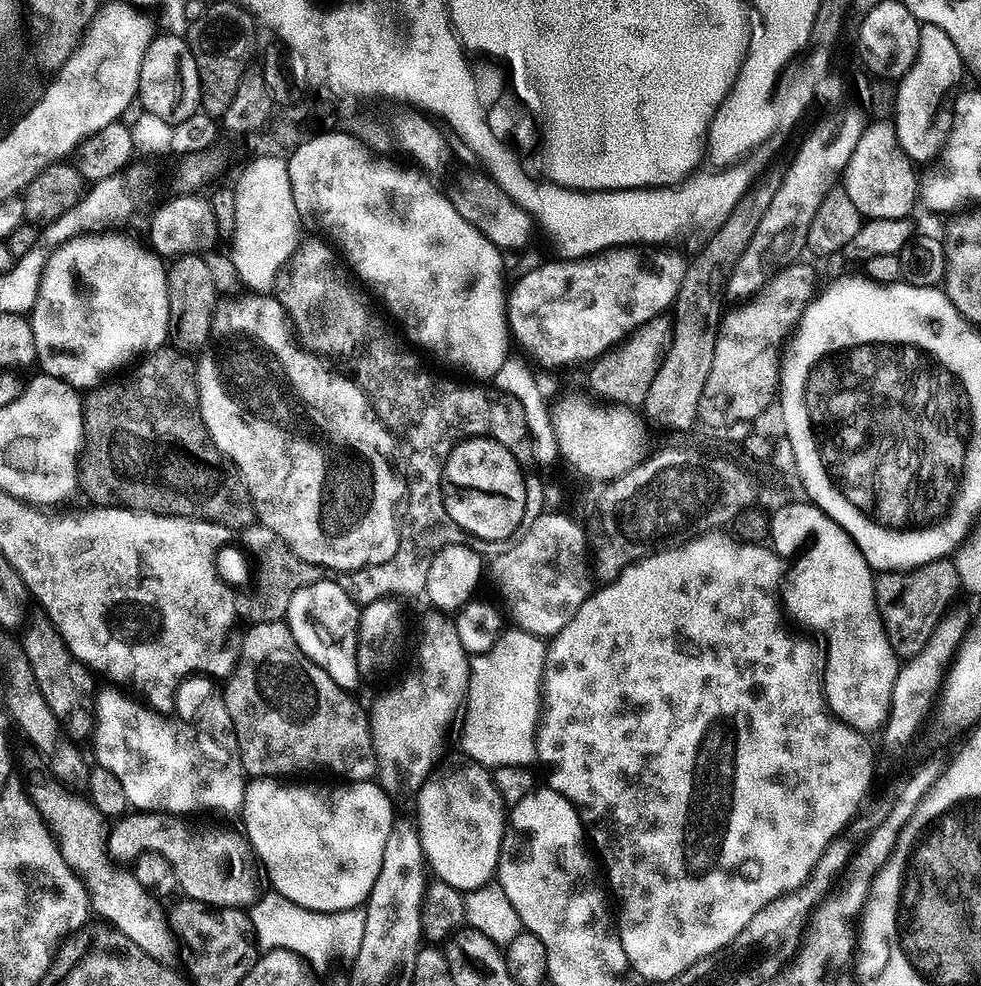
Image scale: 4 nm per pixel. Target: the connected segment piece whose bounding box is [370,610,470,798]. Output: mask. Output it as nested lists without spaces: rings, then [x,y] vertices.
[[[428,610],[424,617],[420,620],[420,637],[416,640],[416,661],[412,664],[412,669],[397,682],[393,688],[388,688],[376,701],[373,702],[372,708],[370,704],[370,723],[372,726],[372,745],[376,751],[376,770],[378,773],[378,783],[389,796],[399,798],[403,792],[416,794],[423,786],[425,780],[432,776],[434,769],[437,767],[436,759],[444,752],[444,739],[448,736],[448,727],[452,723],[457,723],[458,717],[461,715],[462,709],[468,699],[468,669],[470,667],[470,658],[462,658],[460,651],[460,660],[452,660],[452,631],[456,629],[455,619],[451,615],[445,614],[439,610]]]

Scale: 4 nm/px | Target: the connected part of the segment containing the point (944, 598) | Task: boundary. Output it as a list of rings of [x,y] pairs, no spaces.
[[[952,558],[926,562],[917,568],[905,568],[899,572],[882,572],[875,577],[874,591],[876,594],[876,608],[880,612],[880,620],[884,630],[890,638],[890,646],[896,651],[897,657],[907,658],[918,654],[922,646],[926,646],[926,638],[934,634],[934,626],[938,626],[944,613],[953,605],[956,592],[961,591],[956,561]]]

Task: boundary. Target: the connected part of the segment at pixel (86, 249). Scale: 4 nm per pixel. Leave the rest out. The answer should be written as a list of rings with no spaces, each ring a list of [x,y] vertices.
[[[120,230],[84,231],[59,244],[42,270],[38,298],[30,313],[36,347],[35,363],[40,364],[39,371],[77,390],[96,387],[112,374],[107,372],[123,364],[131,365],[137,358],[165,347],[170,340],[168,269],[165,261],[143,239],[135,240],[124,232],[116,231]]]

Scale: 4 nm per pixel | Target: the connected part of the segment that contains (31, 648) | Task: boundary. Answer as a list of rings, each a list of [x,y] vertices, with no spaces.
[[[41,618],[30,624],[27,625],[28,637],[23,637],[22,643],[32,662],[36,684],[46,698],[46,706],[50,706],[50,710],[60,721],[69,741],[87,741],[94,731],[94,700],[90,692],[88,696],[87,690],[84,689],[83,678],[76,676],[75,670],[72,669],[72,651],[49,619]]]

